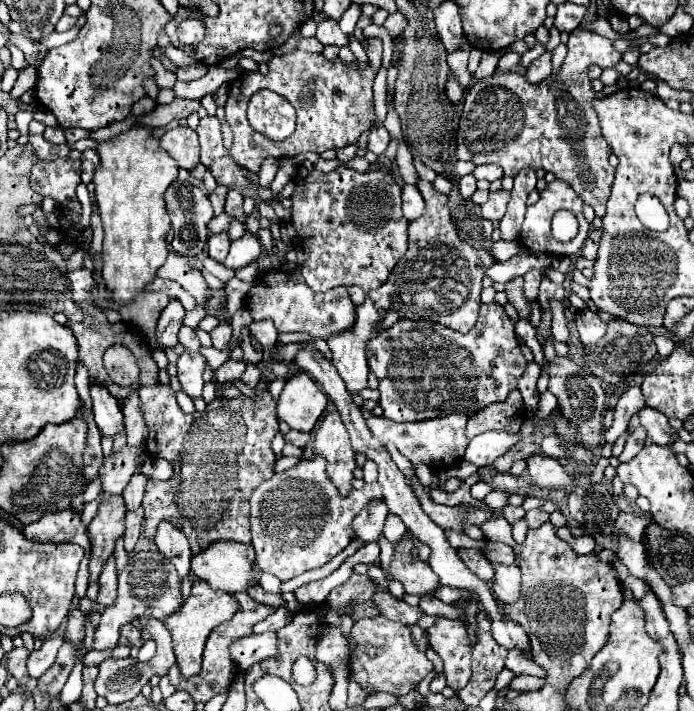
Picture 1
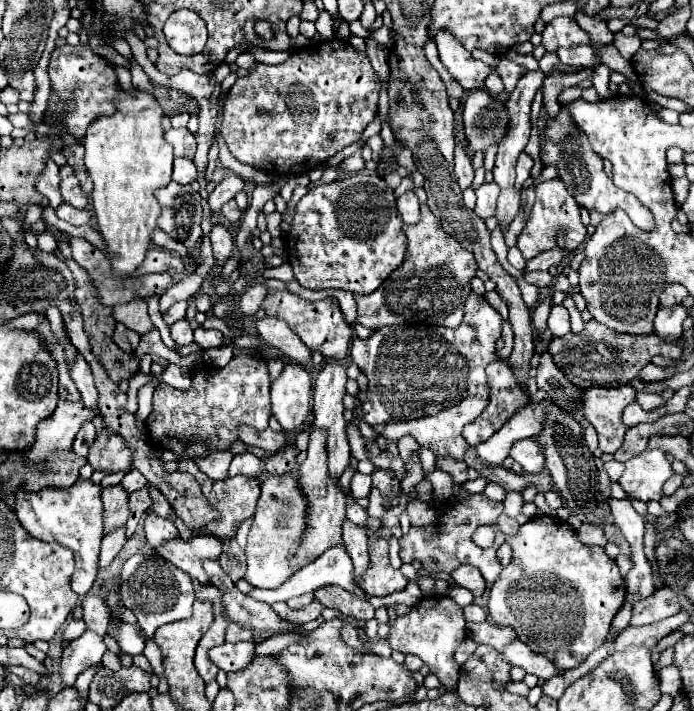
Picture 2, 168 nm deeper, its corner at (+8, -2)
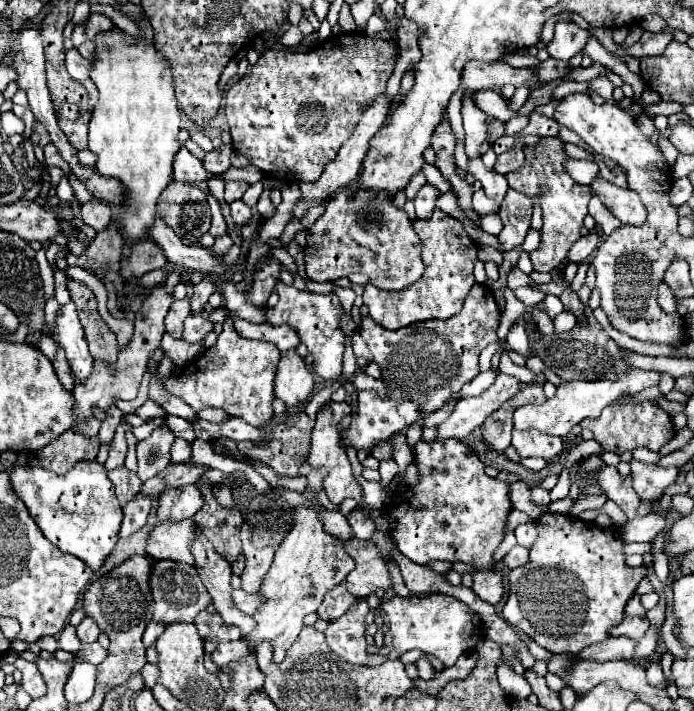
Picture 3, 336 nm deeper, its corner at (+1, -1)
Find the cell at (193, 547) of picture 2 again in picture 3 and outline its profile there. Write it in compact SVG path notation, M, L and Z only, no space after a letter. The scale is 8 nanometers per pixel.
M184 519L182 523L158 523L148 537L146 553L158 559L172 559L194 565L194 557L190 553L190 545L196 539L196 529L192 519Z

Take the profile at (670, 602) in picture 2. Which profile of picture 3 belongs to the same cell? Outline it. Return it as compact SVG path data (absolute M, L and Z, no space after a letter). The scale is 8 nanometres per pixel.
M626 615L622 619L622 623L618 627L614 627L614 631L610 631L610 635L612 637L614 635L626 635L626 637L638 641L648 631L648 627L650 627L648 617L638 617L638 615L636 617L630 617L630 615Z

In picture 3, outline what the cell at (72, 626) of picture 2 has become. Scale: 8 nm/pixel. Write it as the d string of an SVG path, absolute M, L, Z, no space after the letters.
M68 625L66 629L62 629L60 639L58 639L58 645L60 645L60 649L64 649L64 651L68 651L68 653L78 653L78 651L80 651L82 641L78 641L76 627L74 627L74 625Z

